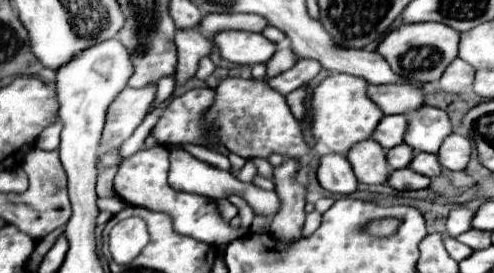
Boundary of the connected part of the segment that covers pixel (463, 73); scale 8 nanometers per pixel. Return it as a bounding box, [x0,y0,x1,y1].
[439,59,475,95]

